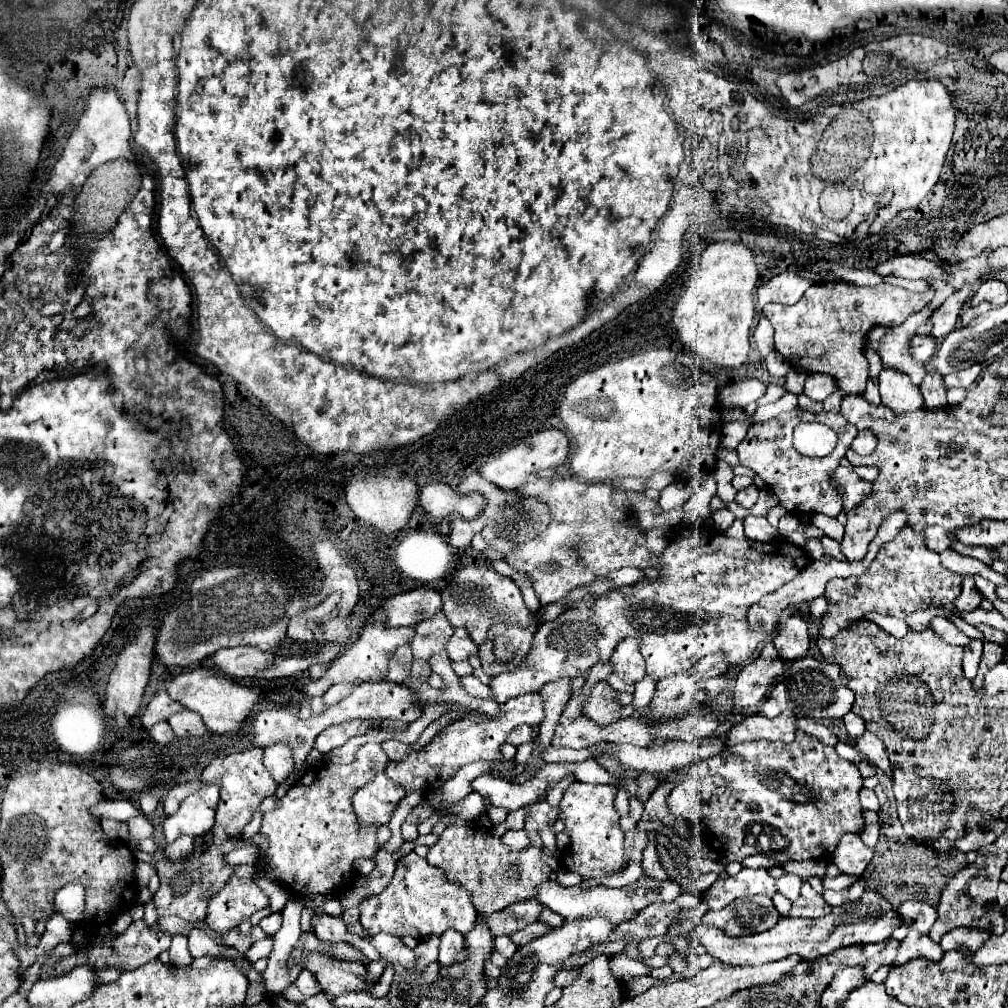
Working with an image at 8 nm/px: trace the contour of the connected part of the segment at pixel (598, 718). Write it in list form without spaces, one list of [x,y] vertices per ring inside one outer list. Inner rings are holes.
[[[606,681],[596,683],[584,705],[584,717],[592,719],[600,727],[614,723],[614,719],[620,717],[620,705],[614,701],[614,693],[616,691]]]

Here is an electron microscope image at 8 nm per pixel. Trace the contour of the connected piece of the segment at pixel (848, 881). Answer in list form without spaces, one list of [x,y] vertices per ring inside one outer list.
[[[828,865],[828,873],[824,877],[824,887],[832,889],[832,891],[842,891],[842,889],[850,889],[850,885],[854,885],[854,881],[858,881],[858,879],[840,873],[834,865]]]

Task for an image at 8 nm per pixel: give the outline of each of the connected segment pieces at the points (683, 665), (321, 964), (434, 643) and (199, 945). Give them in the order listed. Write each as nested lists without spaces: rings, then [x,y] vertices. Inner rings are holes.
[[[684,527],[678,529],[678,539],[672,539],[670,545],[660,555],[662,561],[662,575],[666,575],[666,581],[660,577],[656,581],[642,579],[640,583],[632,587],[614,589],[612,593],[604,597],[590,599],[584,607],[578,609],[566,609],[558,619],[542,623],[542,627],[534,635],[532,651],[528,653],[526,663],[516,669],[514,673],[502,673],[496,675],[490,683],[492,689],[492,701],[506,703],[512,697],[524,695],[524,693],[538,693],[544,683],[562,679],[562,677],[578,677],[580,673],[588,671],[598,661],[608,661],[616,649],[616,643],[620,643],[626,637],[638,637],[642,641],[640,651],[646,659],[646,673],[656,681],[674,681],[678,679],[684,669],[694,667],[702,657],[710,653],[722,651],[730,665],[746,661],[760,643],[760,633],[754,633],[748,629],[746,623],[746,611],[750,605],[760,601],[762,595],[776,591],[784,583],[792,581],[792,577],[806,567],[806,553],[804,549],[796,547],[790,541],[782,541],[776,545],[758,545],[752,541],[732,541],[726,539],[722,533],[710,533],[708,527]]]
[[[308,953],[300,957],[290,955],[286,959],[286,967],[294,967],[294,965],[300,965],[302,969],[310,971],[320,983],[322,991],[332,995],[360,991],[366,981],[364,965],[352,961],[338,961],[320,953]]]
[[[442,611],[430,619],[424,619],[422,623],[416,623],[416,637],[410,641],[414,657],[428,661],[432,655],[442,653],[444,643],[452,633],[452,625],[446,621]]]
[[[194,929],[194,931],[188,935],[188,947],[190,947],[192,957],[208,955],[208,957],[224,957],[224,959],[228,959],[228,961],[234,961],[236,955],[240,955],[240,959],[246,959],[246,957],[244,957],[242,953],[238,953],[236,949],[218,943],[216,939],[212,939],[210,935],[206,935],[206,933],[200,931],[200,929]]]

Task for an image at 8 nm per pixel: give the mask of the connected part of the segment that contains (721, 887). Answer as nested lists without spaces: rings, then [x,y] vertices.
[[[744,867],[738,875],[718,879],[702,893],[702,901],[708,903],[708,911],[724,909],[730,901],[750,897],[750,895],[768,895],[776,893],[774,879],[766,869],[748,869]]]

